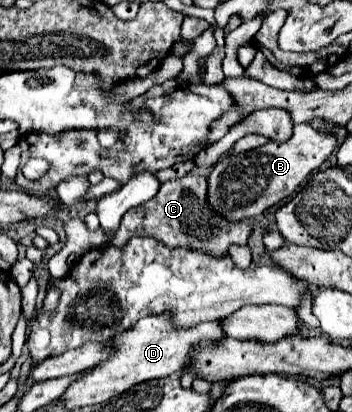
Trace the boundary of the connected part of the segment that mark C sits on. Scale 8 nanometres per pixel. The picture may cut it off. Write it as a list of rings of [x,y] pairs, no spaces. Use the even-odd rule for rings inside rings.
[[[195,172],[183,178],[163,182],[153,200],[147,200],[145,204],[129,208],[129,212],[125,212],[125,216],[121,218],[121,226],[113,238],[113,246],[119,248],[131,236],[153,236],[163,244],[207,250],[213,252],[213,256],[227,254],[227,248],[231,244],[245,246],[253,232],[251,220],[245,220],[241,224],[229,224],[227,220],[221,220],[221,216],[213,216],[213,210],[209,208],[209,204],[205,204],[205,188],[207,180]]]

